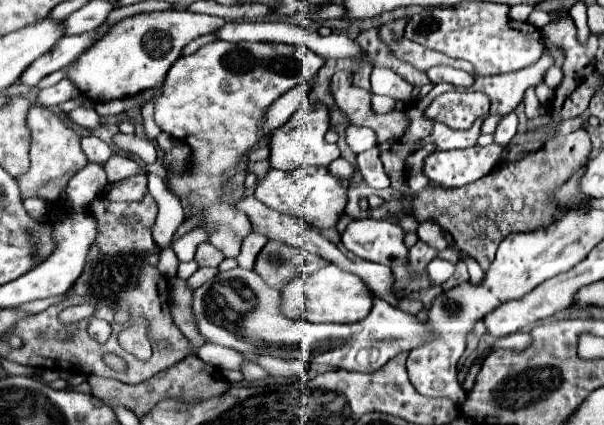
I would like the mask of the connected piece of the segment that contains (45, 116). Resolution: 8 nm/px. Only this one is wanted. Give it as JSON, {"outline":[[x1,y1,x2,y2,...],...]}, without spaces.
{"outline":[[35,105,29,109,27,129,31,135,31,161,33,161,33,165,25,175,17,177,17,185,21,191,21,199,31,199,31,197,41,199,39,191,49,181,59,179,69,171,81,171,85,167,85,153,79,147,79,133,75,133,61,115,57,115,45,107]]}

